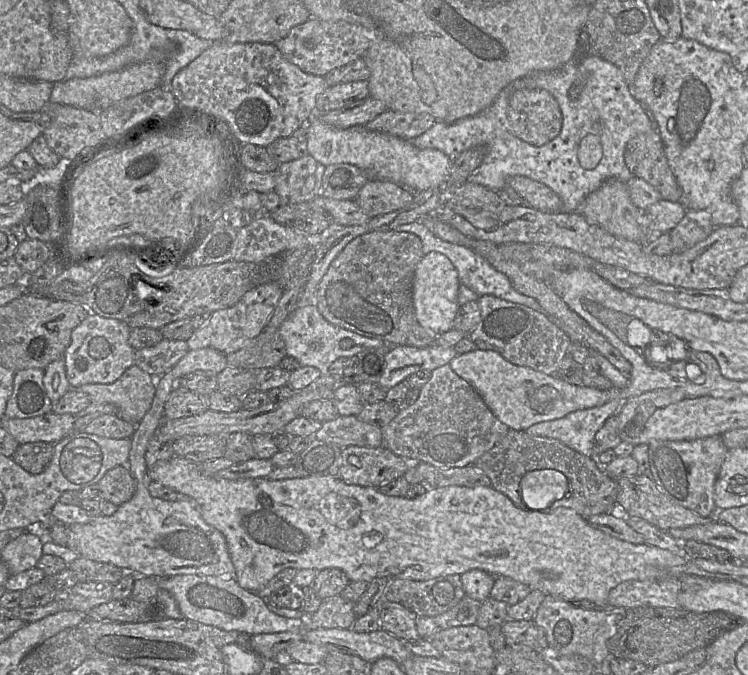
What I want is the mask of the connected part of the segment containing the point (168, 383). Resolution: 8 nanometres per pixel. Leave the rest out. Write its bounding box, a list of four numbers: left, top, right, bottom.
[67,348,235,578]

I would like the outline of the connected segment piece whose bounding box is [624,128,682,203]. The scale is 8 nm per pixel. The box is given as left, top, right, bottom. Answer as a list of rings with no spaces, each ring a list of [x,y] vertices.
[[[653,128],[629,140],[624,161],[633,176],[652,185],[662,199],[681,203],[682,189],[668,164],[657,129]]]

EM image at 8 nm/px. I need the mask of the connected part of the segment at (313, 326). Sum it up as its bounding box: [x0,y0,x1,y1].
[279,305,396,375]

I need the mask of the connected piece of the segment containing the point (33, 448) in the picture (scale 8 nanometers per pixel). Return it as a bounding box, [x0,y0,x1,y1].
[11,442,53,474]

